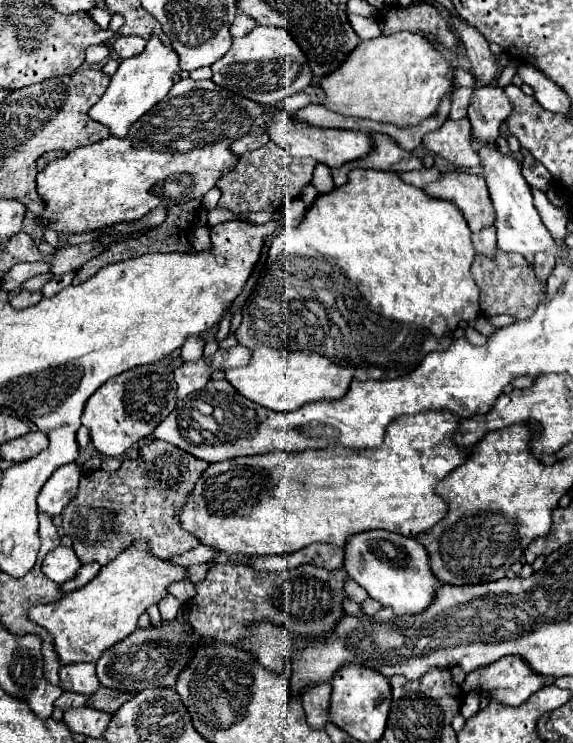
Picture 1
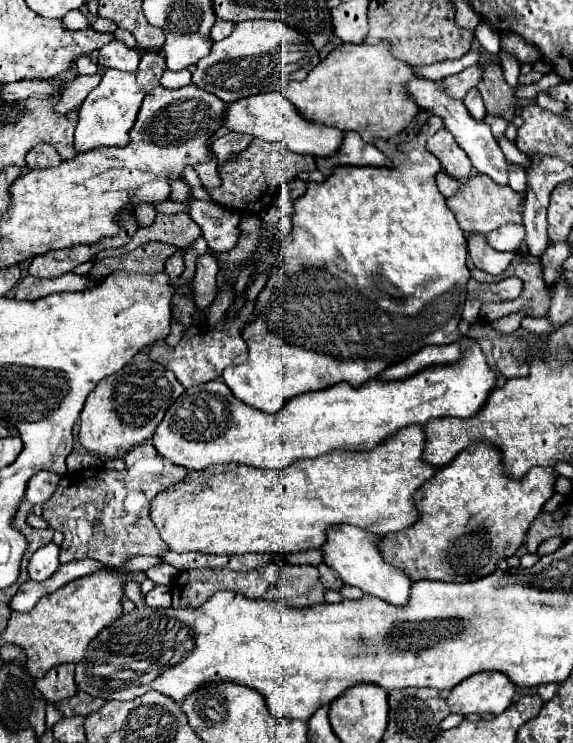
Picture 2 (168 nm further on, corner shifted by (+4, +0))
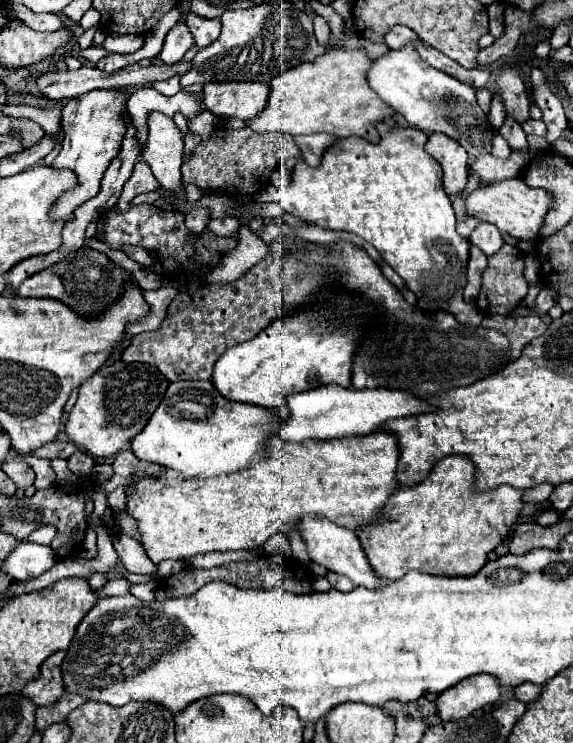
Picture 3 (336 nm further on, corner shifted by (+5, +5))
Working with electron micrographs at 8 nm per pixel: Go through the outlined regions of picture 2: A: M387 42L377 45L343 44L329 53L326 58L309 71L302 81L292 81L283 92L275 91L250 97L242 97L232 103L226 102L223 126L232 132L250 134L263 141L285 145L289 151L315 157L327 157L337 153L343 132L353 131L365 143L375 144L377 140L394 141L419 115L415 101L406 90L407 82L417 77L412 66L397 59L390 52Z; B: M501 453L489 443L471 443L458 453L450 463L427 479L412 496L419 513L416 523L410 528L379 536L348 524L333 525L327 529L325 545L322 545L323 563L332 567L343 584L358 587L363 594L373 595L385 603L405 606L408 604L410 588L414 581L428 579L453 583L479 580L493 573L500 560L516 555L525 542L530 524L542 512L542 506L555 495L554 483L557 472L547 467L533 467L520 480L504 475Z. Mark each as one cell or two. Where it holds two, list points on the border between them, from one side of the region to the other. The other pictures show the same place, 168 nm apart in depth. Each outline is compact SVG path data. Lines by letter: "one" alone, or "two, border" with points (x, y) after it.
A: two, border (283, 92), (283, 96), (306, 119), (315, 123), (334, 126), (343, 131)
B: two, border (381, 536), (378, 541), (381, 557), (393, 566), (398, 567), (412, 582)

